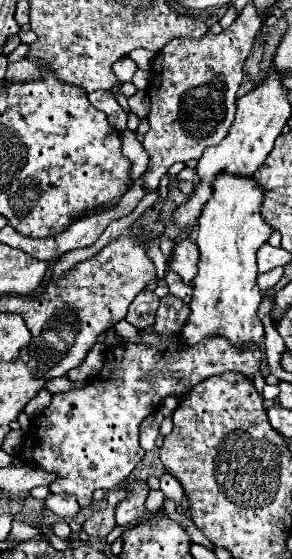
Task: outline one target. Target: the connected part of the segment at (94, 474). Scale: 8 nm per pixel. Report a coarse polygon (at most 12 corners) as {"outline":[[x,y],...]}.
{"outline":[[161,298],[83,388],[53,394],[21,446],[81,508],[141,462],[163,398],[223,372],[259,348],[185,346],[189,306]]}

